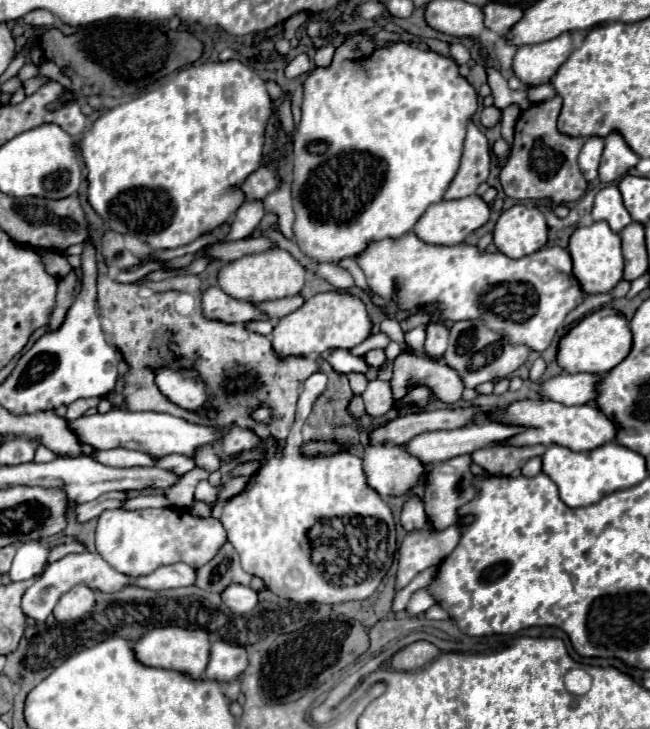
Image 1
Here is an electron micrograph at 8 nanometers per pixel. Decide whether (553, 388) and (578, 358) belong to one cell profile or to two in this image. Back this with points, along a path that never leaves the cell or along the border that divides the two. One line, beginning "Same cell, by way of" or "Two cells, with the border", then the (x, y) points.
Two cells, with the border (560, 371), (571, 374), (593, 373), (603, 376)

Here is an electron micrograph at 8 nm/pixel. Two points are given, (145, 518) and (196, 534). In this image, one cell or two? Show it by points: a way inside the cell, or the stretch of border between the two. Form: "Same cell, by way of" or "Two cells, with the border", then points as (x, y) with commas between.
Same cell, by way of (171, 537)

